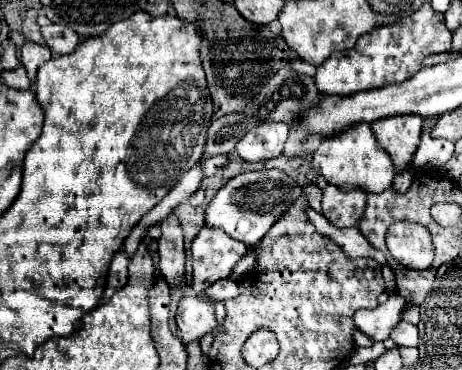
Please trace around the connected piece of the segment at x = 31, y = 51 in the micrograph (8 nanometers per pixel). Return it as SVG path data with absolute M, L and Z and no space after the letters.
M26 42L24 46L22 46L22 66L26 68L26 72L28 72L28 78L34 82L34 78L36 78L36 72L38 72L38 68L40 68L40 64L42 62L46 62L48 58L52 56L52 52L50 52L50 48L48 46L40 46L40 44L30 44L30 42Z

